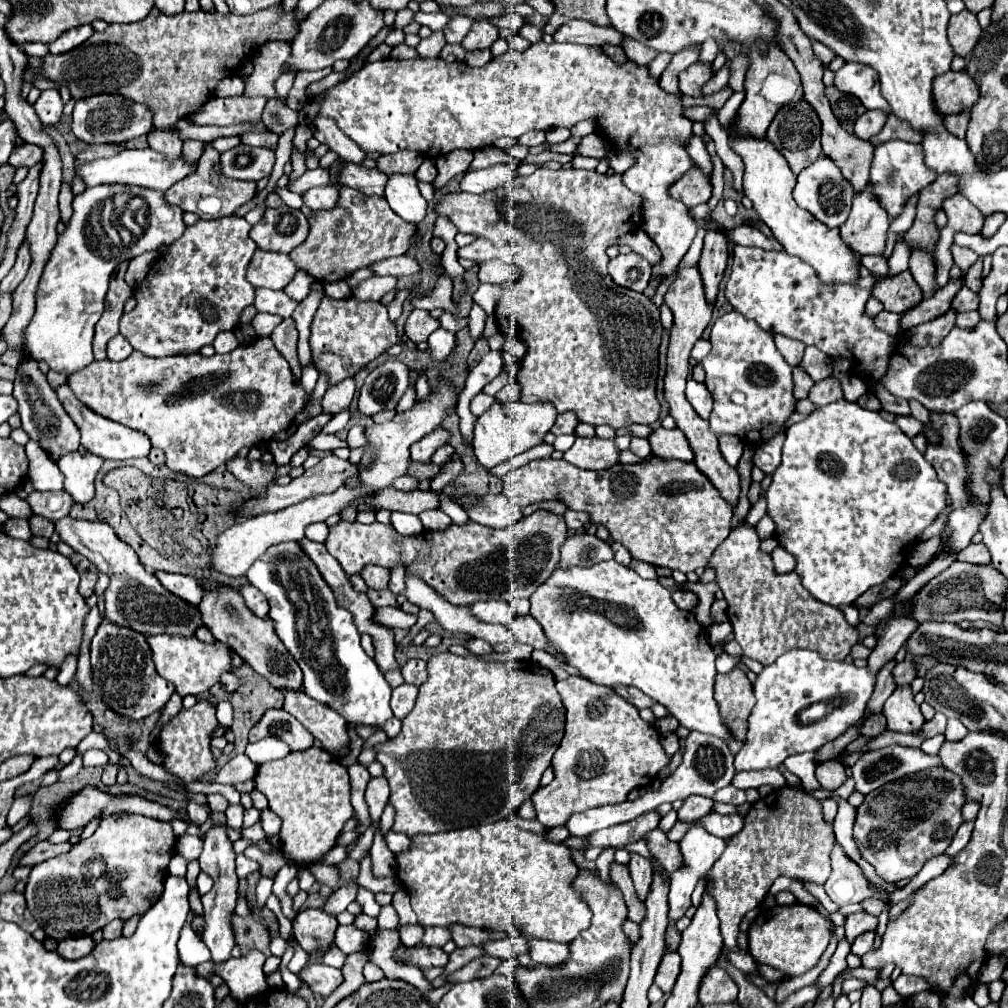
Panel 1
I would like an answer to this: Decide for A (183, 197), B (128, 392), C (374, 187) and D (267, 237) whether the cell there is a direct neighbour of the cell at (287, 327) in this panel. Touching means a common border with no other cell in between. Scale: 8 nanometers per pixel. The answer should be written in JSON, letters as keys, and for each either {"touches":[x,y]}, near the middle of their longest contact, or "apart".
{"A":"apart","B":{"touches":[285,360]},"C":"apart","D":"apart"}

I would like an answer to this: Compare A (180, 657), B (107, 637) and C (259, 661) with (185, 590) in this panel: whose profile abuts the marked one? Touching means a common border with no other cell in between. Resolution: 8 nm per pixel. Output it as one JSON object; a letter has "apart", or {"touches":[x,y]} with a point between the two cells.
{"A":"apart","B":"apart","C":{"touches":[202,598]}}

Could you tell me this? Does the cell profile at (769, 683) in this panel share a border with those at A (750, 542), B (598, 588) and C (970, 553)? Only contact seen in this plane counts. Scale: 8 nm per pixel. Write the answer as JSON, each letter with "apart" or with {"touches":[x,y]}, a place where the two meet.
{"A":{"touches":[809,650]},"B":{"touches":[741,747]},"C":"apart"}

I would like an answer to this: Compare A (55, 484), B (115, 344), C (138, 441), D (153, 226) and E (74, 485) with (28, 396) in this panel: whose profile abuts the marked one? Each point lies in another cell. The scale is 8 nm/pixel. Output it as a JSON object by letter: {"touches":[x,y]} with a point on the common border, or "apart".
{"A":{"touches":[45,448]},"B":"apart","C":{"touches":[69,416]},"D":{"touches":[30,356]},"E":{"touches":[68,452]}}

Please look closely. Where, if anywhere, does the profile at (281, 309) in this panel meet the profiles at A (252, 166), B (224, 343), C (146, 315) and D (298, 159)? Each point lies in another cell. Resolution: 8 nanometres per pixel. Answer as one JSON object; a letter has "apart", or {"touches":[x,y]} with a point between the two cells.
{"A":"apart","B":"apart","C":{"touches":[254,296]},"D":"apart"}

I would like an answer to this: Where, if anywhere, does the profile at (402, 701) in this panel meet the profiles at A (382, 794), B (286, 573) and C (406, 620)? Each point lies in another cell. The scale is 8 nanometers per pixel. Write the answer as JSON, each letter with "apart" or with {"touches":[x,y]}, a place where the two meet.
{"A":"apart","B":{"touches":[389,703]},"C":"apart"}

